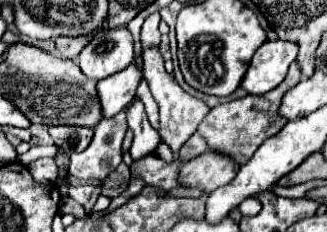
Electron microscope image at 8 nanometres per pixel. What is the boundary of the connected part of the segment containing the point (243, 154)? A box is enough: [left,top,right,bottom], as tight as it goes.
[197,63,301,165]

